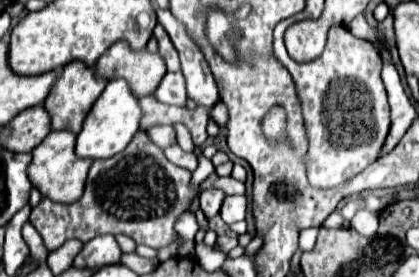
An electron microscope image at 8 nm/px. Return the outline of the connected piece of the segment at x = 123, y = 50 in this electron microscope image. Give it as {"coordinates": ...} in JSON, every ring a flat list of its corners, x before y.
{"coordinates":[[117,41,107,53,103,53,95,71,107,79,127,79,137,97,151,95,167,73,165,61,159,53,151,53,147,49,135,51,127,41]]}

